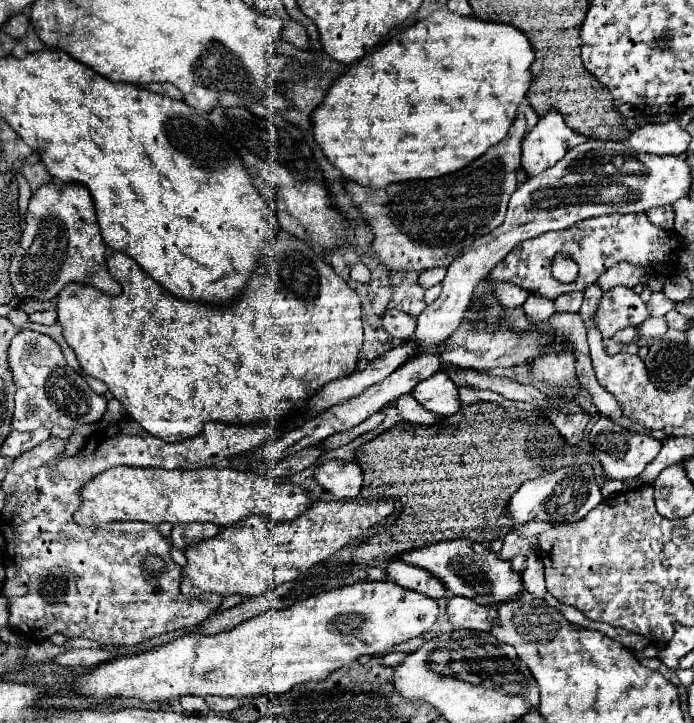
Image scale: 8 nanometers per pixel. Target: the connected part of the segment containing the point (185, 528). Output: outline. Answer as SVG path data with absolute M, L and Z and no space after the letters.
M193 522L193 524L175 524L171 530L171 544L177 546L179 550L183 550L187 544L203 540L203 538L211 538L215 534L219 534L221 526L211 524L211 522Z

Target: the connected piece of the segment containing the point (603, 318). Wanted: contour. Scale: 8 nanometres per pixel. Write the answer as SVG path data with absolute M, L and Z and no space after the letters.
M615 286L603 292L591 320L603 338L613 338L619 330L645 322L647 316L649 312L633 288Z

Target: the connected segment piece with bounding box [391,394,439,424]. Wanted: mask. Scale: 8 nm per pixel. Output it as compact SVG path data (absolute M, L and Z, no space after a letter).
M411 394L399 396L391 406L397 410L397 414L405 422L415 422L415 424L435 424L435 422L439 422L439 416L423 410L423 406L419 406L419 402L415 402L411 398Z

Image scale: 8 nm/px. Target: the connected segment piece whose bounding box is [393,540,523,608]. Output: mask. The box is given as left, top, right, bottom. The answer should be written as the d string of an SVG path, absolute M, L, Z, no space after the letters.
M451 540L451 542L437 542L431 546L421 546L417 550L407 550L403 554L397 554L393 560L407 562L411 566L419 566L439 578L449 594L461 594L467 598L473 598L479 604L485 606L497 606L499 602L505 602L507 598L517 596L523 590L521 576L511 570L509 562L503 562L497 558L497 554L489 552L483 544L471 542L471 540Z

